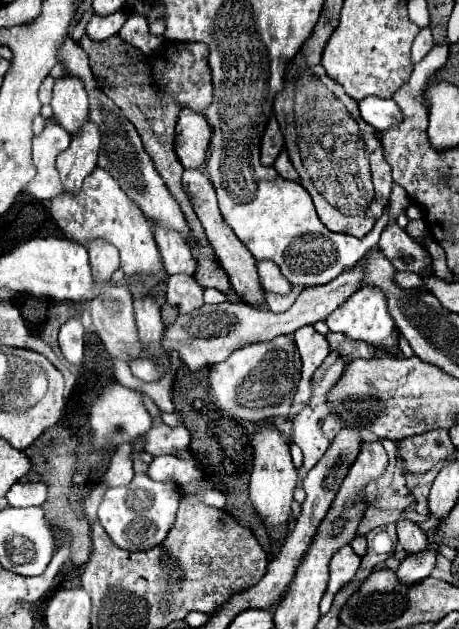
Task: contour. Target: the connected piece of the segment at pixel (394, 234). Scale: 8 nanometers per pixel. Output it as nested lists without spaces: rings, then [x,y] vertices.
[[[390,224],[384,228],[378,248],[384,252],[384,256],[388,256],[388,260],[396,266],[396,270],[408,270],[414,274],[432,270],[430,254],[398,224]]]

